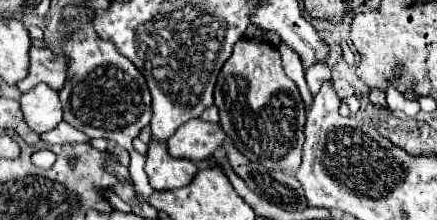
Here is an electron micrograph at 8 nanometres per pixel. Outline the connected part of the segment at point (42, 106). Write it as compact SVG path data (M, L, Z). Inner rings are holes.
M46 85L34 87L34 91L28 91L20 99L22 113L26 123L36 133L52 131L62 121L62 103L58 97L58 91Z

